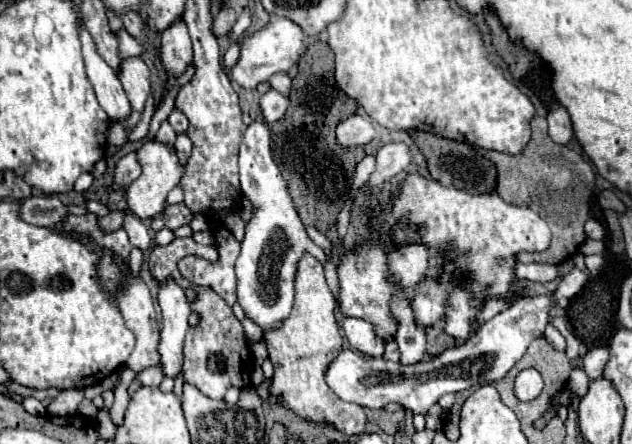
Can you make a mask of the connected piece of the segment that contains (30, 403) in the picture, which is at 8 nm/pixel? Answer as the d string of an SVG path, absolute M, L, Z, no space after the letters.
M26 397L26 399L22 401L22 405L24 405L24 409L26 409L28 413L32 413L32 415L46 415L44 403L38 401L38 399L34 399L34 397Z

